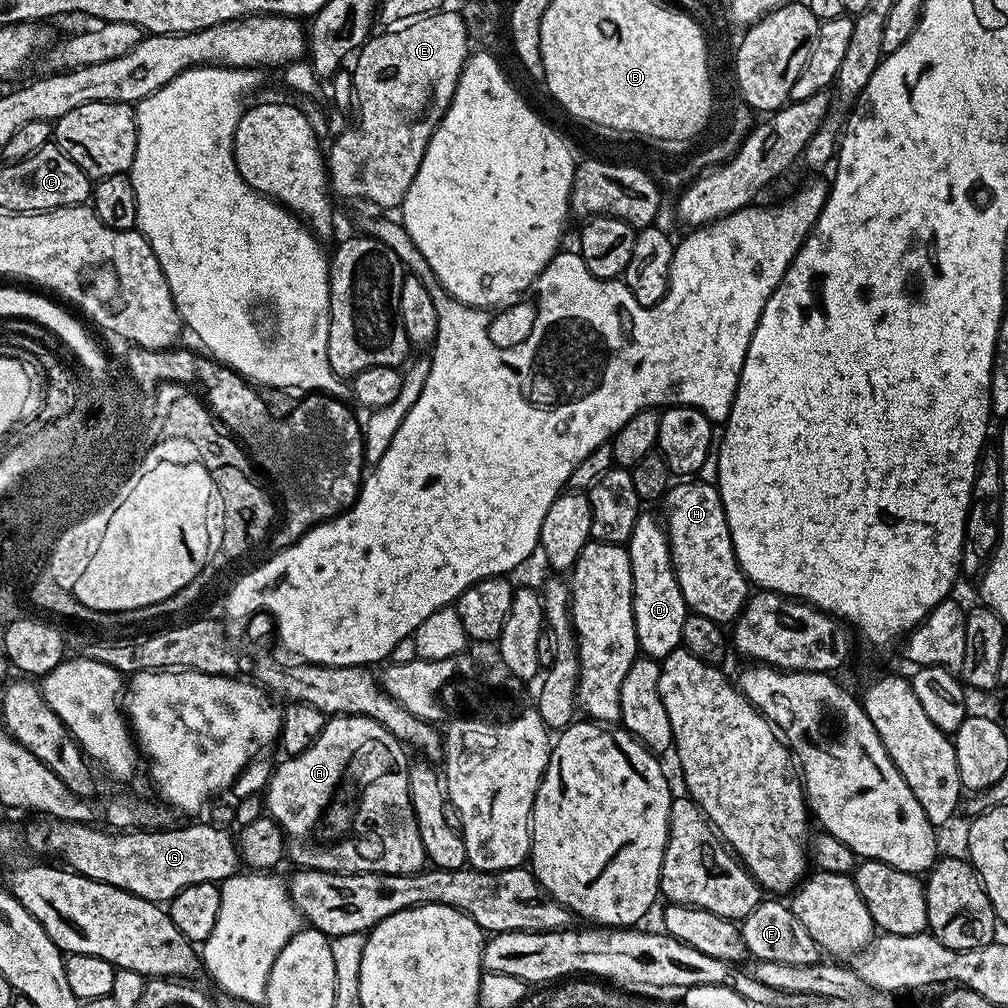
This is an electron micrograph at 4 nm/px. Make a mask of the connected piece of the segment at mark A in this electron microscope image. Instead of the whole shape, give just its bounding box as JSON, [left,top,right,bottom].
[262,716,425,874]

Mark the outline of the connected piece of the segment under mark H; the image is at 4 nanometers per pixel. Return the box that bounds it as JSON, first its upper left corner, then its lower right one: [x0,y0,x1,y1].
[662,482,750,626]

